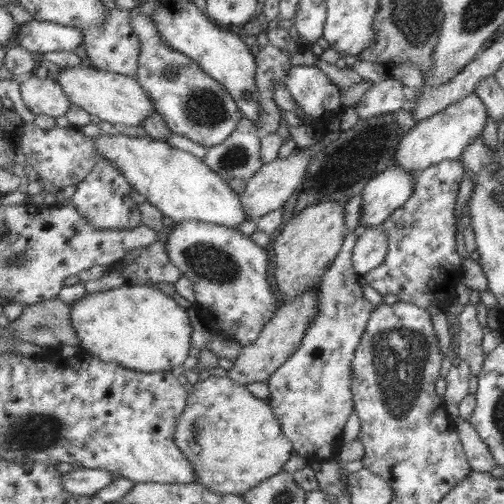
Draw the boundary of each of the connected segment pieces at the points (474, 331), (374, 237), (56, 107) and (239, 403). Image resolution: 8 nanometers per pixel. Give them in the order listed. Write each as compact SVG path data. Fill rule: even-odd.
M465 304L458 320L458 340L456 356L469 365L471 374L479 373L483 362L484 353L481 351L483 332L475 318L475 306Z
M378 225L363 229L351 250L351 265L362 277L384 261L387 252L387 235Z
M50 74L46 78L30 77L21 84L23 101L33 116L39 113L57 117L65 116L72 107L72 100L65 93L63 85Z
M211 376L203 380L198 380L195 384L191 384L188 392L187 406L185 412L181 415L177 424L176 441L177 445L181 447L181 451L188 457L189 463L196 469L196 476L198 477L198 484L203 486L205 489L209 489L215 493L228 493L238 494L245 493L251 488L258 486L261 481L269 479L271 476L281 471L283 464L287 462L293 449L291 448L291 442L285 438L285 435L281 432L281 425L279 425L279 419L273 415L271 407L266 399L259 399L249 393L249 390L244 385L238 385L235 381L229 379L227 376Z

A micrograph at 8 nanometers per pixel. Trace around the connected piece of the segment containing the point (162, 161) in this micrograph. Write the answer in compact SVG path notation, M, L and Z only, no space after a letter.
M112 132L95 137L98 156L111 159L131 184L133 190L147 197L173 222L197 220L217 226L235 228L248 219L240 195L233 192L227 181L221 179L200 157L170 146L168 142L157 141L147 134L142 138L130 138Z

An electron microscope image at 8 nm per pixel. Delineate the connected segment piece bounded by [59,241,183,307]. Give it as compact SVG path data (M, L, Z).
M160 241L155 242L155 244L149 244L149 246L143 248L135 248L135 250L128 252L123 259L118 260L116 263L109 264L108 266L109 275L98 280L87 282L73 280L63 288L59 294L59 298L71 307L77 300L89 296L89 294L95 294L95 292L105 292L105 290L113 290L125 285L146 285L147 281L173 284L183 276L181 269L179 269L179 267L171 261L171 257L169 257L167 243Z

